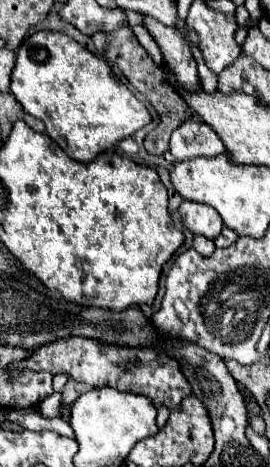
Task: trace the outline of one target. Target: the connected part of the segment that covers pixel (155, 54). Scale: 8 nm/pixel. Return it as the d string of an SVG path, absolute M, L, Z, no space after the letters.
M128 25L132 30L135 36L137 36L137 39L139 40L139 43L145 50L147 50L148 54L153 58L153 61L158 65L161 66L164 64L164 59L162 56L162 53L160 51L159 46L157 43L152 39L152 37L149 35L148 31L143 26L130 26Z

